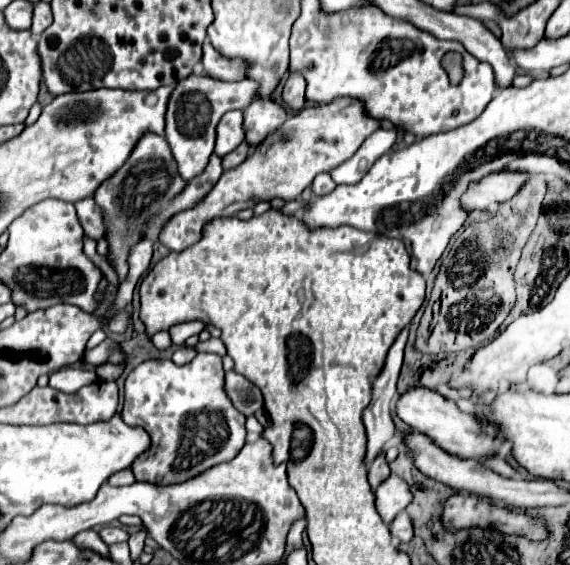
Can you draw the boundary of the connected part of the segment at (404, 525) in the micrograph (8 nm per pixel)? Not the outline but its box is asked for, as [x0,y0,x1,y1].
[391,513,413,541]

